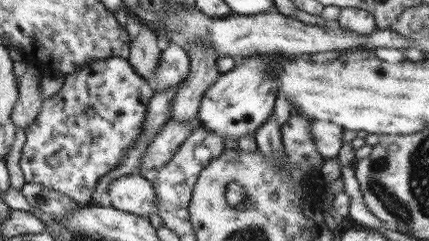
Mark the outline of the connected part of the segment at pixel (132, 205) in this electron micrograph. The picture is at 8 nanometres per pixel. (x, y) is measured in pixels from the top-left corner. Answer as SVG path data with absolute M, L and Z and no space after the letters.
M140 174L124 175L108 185L106 202L116 210L147 219L156 213L154 192L146 179Z

